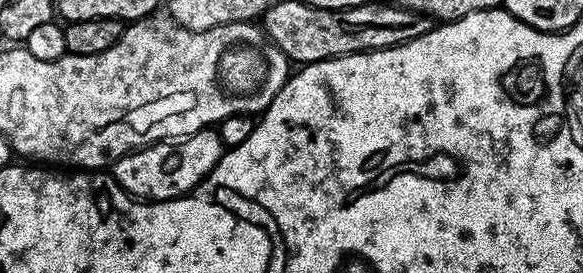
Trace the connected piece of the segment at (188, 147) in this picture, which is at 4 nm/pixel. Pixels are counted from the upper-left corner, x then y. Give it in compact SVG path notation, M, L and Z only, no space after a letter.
M208 127L174 143L156 143L126 153L115 161L113 176L120 188L136 199L170 201L173 197L190 193L203 178L208 177L224 152L225 146L218 132Z

